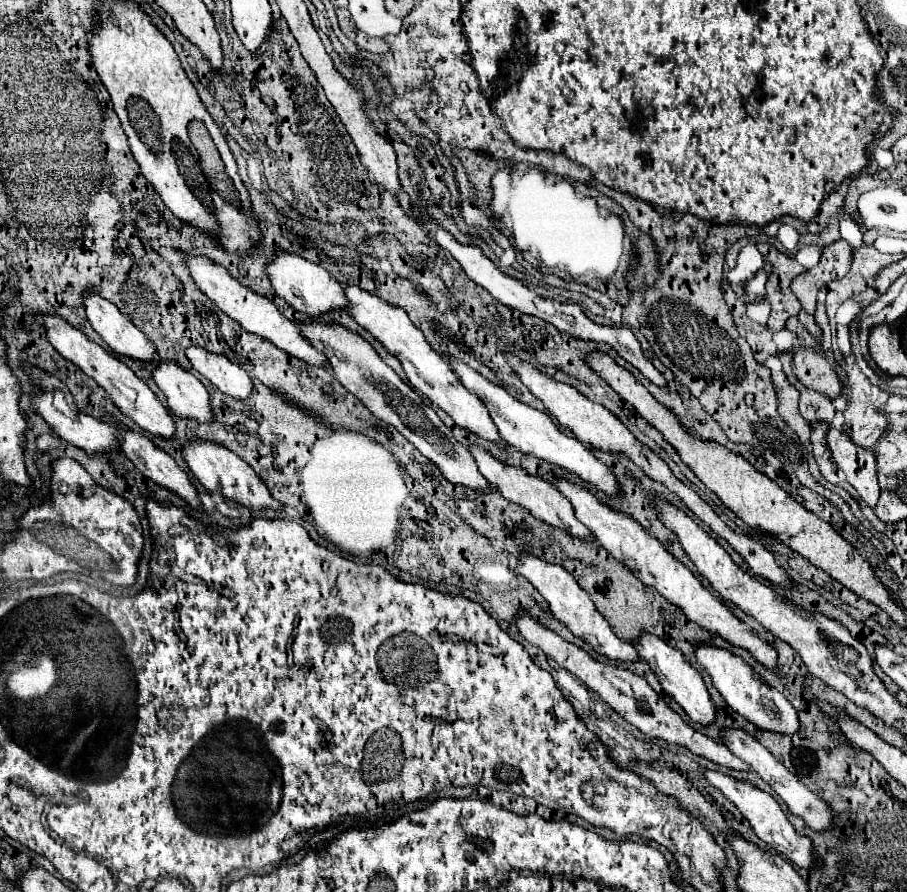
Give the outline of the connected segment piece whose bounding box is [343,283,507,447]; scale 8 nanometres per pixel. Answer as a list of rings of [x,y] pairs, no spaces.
[[[343,283],[343,293],[347,299],[347,313],[349,317],[353,317],[363,329],[367,329],[397,361],[401,361],[403,371],[407,373],[409,383],[421,391],[421,395],[429,397],[433,405],[441,407],[459,427],[465,427],[469,431],[473,431],[475,435],[495,441],[501,447],[507,447],[507,443],[499,437],[497,427],[493,425],[487,407],[481,403],[481,399],[475,393],[469,393],[459,379],[453,375],[453,371],[449,369],[449,365],[431,349],[431,345],[427,343],[427,339],[423,337],[423,333],[409,321],[407,313],[401,307],[389,305],[387,301],[381,301],[379,297],[373,297],[371,293],[365,293],[359,285],[349,285]]]

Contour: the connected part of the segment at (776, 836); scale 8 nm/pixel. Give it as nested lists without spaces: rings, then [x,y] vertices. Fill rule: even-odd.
[[[699,767],[699,773],[701,773],[713,787],[717,787],[717,789],[741,811],[741,815],[751,823],[755,835],[757,835],[761,841],[765,841],[767,845],[771,845],[779,855],[783,855],[785,859],[789,859],[789,861],[791,861],[793,865],[797,865],[797,867],[809,869],[809,867],[813,865],[815,855],[813,855],[809,837],[799,835],[799,833],[795,831],[795,827],[787,821],[785,813],[781,811],[781,805],[779,805],[767,791],[761,791],[759,787],[751,785],[749,781],[739,781],[739,779],[733,779],[733,777],[729,777],[729,775],[719,773],[719,771],[705,769],[705,767]]]

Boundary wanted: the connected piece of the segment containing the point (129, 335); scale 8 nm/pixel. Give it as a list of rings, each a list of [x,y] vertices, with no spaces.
[[[83,293],[83,307],[91,327],[115,353],[137,361],[153,359],[155,345],[113,303],[95,293]]]

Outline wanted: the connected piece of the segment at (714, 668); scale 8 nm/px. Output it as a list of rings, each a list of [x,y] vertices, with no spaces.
[[[695,643],[695,659],[697,663],[711,675],[715,689],[723,695],[723,699],[727,701],[727,705],[737,711],[739,715],[743,715],[745,719],[749,719],[751,723],[755,723],[759,729],[769,729],[769,731],[781,731],[781,733],[795,733],[799,729],[799,721],[797,721],[797,711],[795,707],[789,703],[789,699],[769,687],[755,671],[749,663],[745,663],[739,655],[733,655],[727,649],[719,649],[715,645],[709,643]]]

